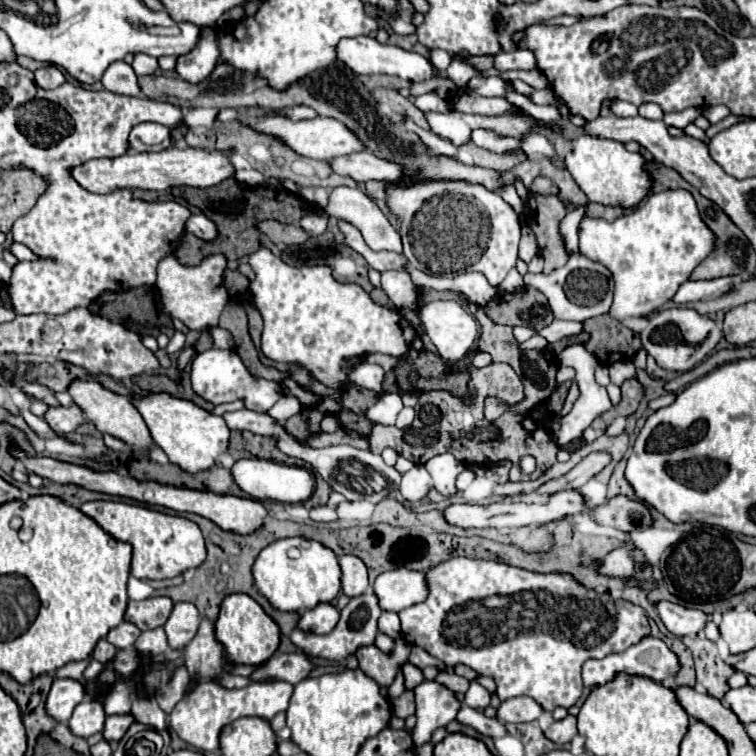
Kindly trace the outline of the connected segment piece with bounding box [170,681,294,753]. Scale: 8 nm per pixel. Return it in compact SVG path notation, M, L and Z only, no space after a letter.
M218 681L198 683L170 713L170 729L178 733L180 739L194 745L196 749L218 753L218 735L226 723L240 717L260 717L270 721L276 713L286 711L294 687L290 683L250 683L246 689L228 691Z

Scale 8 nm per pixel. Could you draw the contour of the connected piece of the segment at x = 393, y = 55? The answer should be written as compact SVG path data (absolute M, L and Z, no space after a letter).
M358 37L358 39L342 39L338 43L338 61L346 63L354 73L358 75L368 75L368 73L386 73L386 75L396 75L406 81L426 81L434 77L436 67L432 65L430 59L426 59L420 53L406 51L402 47L392 47L392 45L382 45L372 37Z

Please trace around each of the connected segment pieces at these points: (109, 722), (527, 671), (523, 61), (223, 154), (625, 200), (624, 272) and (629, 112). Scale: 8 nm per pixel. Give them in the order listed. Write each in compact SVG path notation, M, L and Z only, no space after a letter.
M110 715L106 717L102 735L106 741L120 741L132 723L134 723L132 715Z
M454 557L426 571L426 585L428 597L398 613L402 637L410 645L422 647L432 657L444 661L448 667L462 663L476 669L480 675L492 675L498 685L496 693L500 701L528 695L546 711L554 711L556 707L568 709L576 705L584 691L580 669L586 659L602 659L602 655L610 655L610 651L624 651L650 635L648 619L638 605L612 601L608 593L582 587L572 575L534 575L496 561Z
M512 49L510 53L502 53L502 55L494 57L494 69L498 69L498 71L512 71L512 69L532 71L532 69L536 69L536 63L534 63L534 55L530 55L530 51Z
M168 147L158 153L138 153L128 151L122 157L114 159L92 159L86 165L80 165L72 171L74 179L94 193L106 193L112 189L154 189L162 191L174 185L188 187L212 187L222 183L228 177L234 177L234 167L228 157L228 151L206 151L206 149L176 149Z
M580 135L570 143L572 151L566 155L566 169L570 171L570 175L590 201L630 209L646 197L652 181L644 171L646 159L640 153L626 151L620 141L602 139L594 135Z
M668 189L652 193L632 213L624 213L614 221L582 217L578 225L580 253L602 263L614 277L614 301L610 315L618 321L628 317L648 317L668 303L678 287L690 279L698 267L714 251L714 233L702 221L694 197L684 189Z
M612 101L610 111L616 117L636 117L638 115L638 107L632 105L632 103L628 103L628 101Z

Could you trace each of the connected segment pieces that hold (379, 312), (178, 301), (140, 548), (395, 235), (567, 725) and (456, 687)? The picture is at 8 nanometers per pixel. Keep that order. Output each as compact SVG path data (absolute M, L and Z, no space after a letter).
M266 247L250 253L250 267L256 277L248 285L248 297L264 317L262 353L268 359L296 363L304 367L314 381L336 391L358 386L382 393L384 369L380 365L362 363L349 373L346 365L352 357L364 353L408 353L416 339L416 329L400 311L376 305L356 283L334 281L326 265L294 267Z
M174 255L164 257L158 263L156 287L166 313L170 313L172 317L178 317L186 327L198 329L198 331L206 331L208 325L218 325L218 317L228 303L228 291L222 279L224 271L226 271L224 255L208 255L194 267L186 267L178 263Z
M90 501L80 505L80 511L96 521L108 535L132 545L132 569L138 579L168 579L182 575L186 569L198 567L206 559L204 537L196 523L178 517L152 511L142 505L130 505L120 501Z
M334 187L330 191L326 213L360 229L372 251L402 251L400 233L390 225L374 199L358 187Z
M568 715L566 719L562 721L554 721L546 731L544 731L544 737L550 739L552 743L556 745L566 745L572 741L572 737L576 735L576 717Z
M440 673L440 675L436 675L436 677L434 677L434 681L436 681L436 683L440 683L440 685L444 685L446 689L454 691L456 695L464 695L464 693L466 693L466 689L468 689L468 685L470 685L470 681L468 681L468 679L458 677L456 673Z

